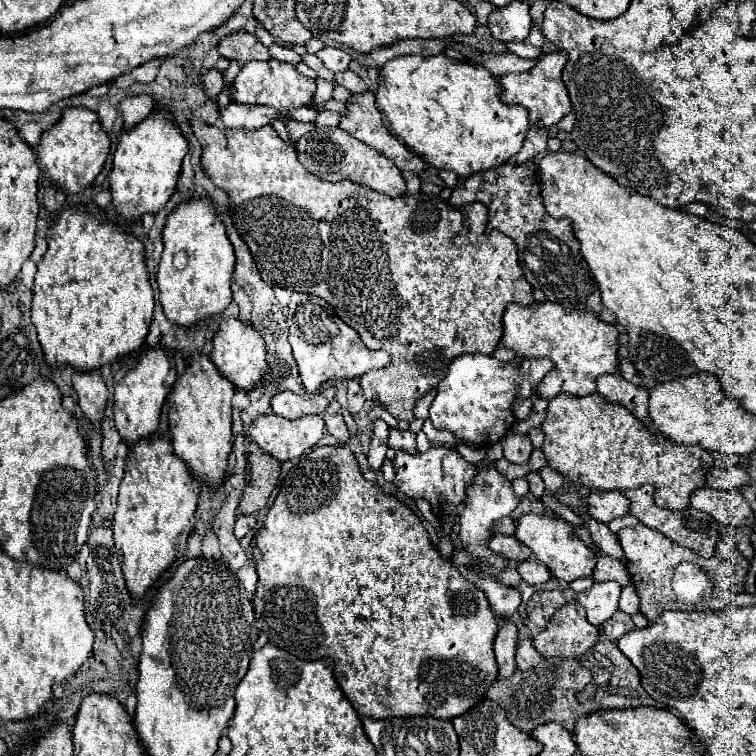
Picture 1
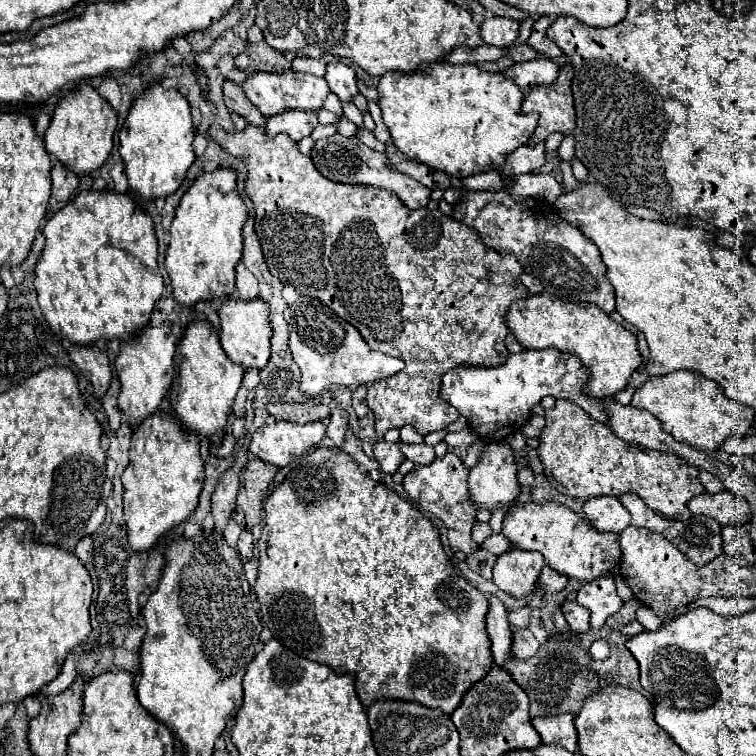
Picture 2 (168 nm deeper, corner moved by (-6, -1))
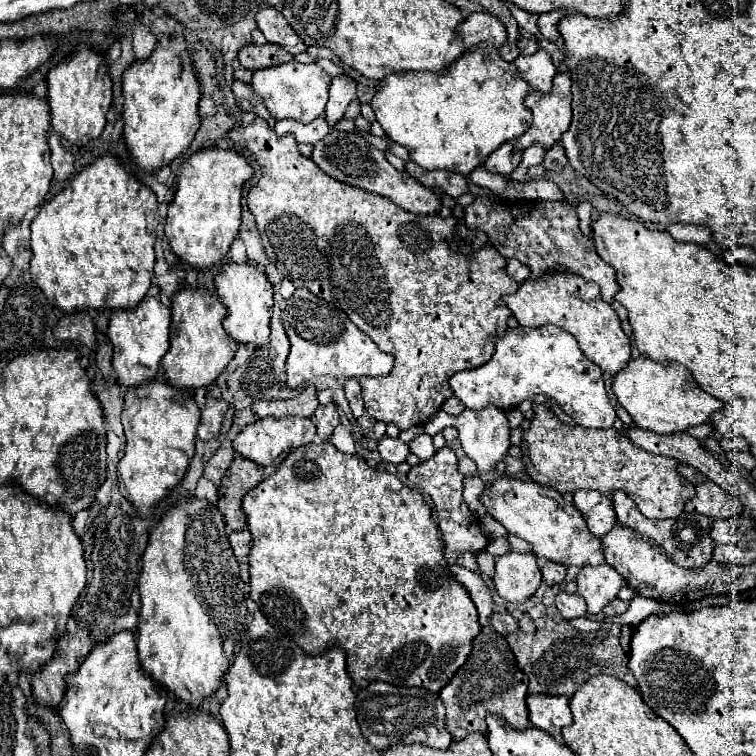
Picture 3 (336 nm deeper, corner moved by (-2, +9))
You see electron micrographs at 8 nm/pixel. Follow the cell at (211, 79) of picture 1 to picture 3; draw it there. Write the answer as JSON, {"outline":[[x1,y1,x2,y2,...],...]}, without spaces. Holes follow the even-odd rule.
{"outline":[[237,80,237,82,233,84,233,94,235,94,235,100,237,100,237,104,239,104,239,108,241,108,243,112,255,112,257,116,265,118,265,120,271,124,271,128,273,128,273,124,275,124,277,120,269,114,269,110,267,110,265,104,263,104,263,98,259,98,259,96,251,90,249,84,243,84,243,82]]}

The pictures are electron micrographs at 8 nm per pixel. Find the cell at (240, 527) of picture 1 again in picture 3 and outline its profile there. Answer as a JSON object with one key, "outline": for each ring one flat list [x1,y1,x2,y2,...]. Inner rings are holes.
{"outline":[[243,530,243,532,231,532,229,534,229,542,231,542,235,558,245,558,247,556,249,546,251,546,251,538,249,538,247,530]]}

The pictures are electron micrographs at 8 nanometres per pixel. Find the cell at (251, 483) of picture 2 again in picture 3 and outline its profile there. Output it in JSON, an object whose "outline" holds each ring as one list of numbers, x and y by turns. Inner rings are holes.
{"outline":[[235,456,231,462,221,480,217,496,217,508,223,512,225,522,231,530,245,530,245,512,241,510,241,498,263,478,263,468,249,462,247,458]]}

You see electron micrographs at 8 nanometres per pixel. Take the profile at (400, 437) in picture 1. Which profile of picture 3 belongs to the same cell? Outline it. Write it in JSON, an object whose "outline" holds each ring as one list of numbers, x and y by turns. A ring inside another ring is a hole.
{"outline":[[419,434,411,444,409,444,411,452,417,454,421,460,427,460,435,454,435,446,433,446,433,440,429,434]]}

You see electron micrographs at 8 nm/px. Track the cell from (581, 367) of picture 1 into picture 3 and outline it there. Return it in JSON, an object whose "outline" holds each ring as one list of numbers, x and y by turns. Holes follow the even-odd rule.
{"outline":[[545,272,541,278,527,278,519,290,505,296,507,308,513,312,517,322,527,328,555,324,575,336,583,354,593,360,603,372,617,374,631,358,631,344,627,334,619,326,619,318,609,302,601,300,599,286,583,280,571,272]]}

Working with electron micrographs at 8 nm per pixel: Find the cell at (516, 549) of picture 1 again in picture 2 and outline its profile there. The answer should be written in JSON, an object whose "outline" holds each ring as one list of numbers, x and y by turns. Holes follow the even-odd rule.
{"outline":[[513,548,497,556,493,568,493,582,513,596,527,596,535,590,537,576,543,568,543,556,539,552,527,552]]}

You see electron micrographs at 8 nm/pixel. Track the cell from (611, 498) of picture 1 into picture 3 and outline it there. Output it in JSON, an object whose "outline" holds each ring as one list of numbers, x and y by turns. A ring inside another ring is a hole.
{"outline":[[577,490,573,494,573,504,585,518,589,532,597,538,605,536,617,524,617,518,611,508,613,504,605,494,593,490]]}

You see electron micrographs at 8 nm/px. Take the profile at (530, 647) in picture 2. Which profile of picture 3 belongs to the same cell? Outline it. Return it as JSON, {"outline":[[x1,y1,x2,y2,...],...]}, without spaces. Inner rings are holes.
{"outline":[[493,612,493,616,489,618,489,624,499,632,499,634,511,634,519,630,517,620,509,614,509,612]]}

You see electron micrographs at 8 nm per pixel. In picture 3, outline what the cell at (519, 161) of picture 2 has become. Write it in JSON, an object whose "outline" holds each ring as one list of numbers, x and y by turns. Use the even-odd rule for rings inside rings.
{"outline":[[505,142,503,146,499,146,487,160,485,160,485,168,493,174,511,174,521,162,521,152,515,152,511,142]]}

